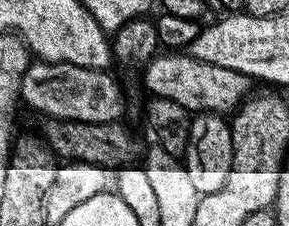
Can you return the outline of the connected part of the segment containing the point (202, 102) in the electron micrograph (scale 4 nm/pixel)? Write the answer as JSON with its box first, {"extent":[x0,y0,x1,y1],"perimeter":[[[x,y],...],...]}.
{"extent":[143,52,251,116],"perimeter":[[[189,52],[158,53],[144,63],[143,70],[145,86],[153,98],[175,100],[175,104],[190,112],[208,112],[225,116],[236,111],[250,93],[251,82],[244,74],[231,68],[219,68],[210,62],[201,62]]]}

